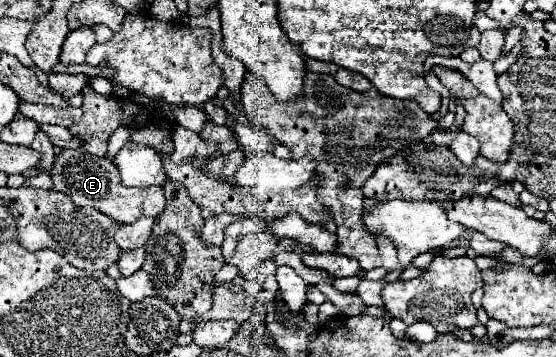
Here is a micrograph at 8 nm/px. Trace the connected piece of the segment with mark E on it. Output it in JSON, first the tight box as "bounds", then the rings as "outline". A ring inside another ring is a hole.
{"bounds":[53,149,165,223],"outline":[[[63,149],[59,157],[55,157],[53,169],[53,189],[67,193],[71,201],[79,207],[93,207],[117,223],[135,223],[139,217],[159,217],[165,211],[165,193],[163,187],[147,187],[147,189],[131,189],[119,181],[117,167],[107,157],[95,157],[85,153],[83,149]]]}

